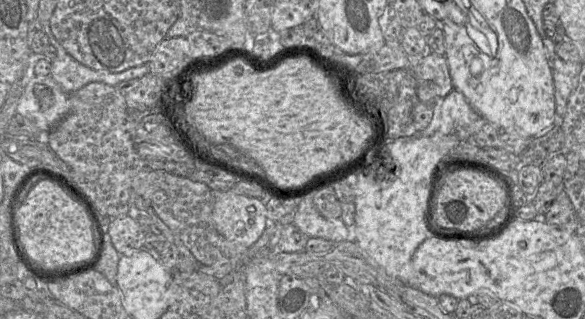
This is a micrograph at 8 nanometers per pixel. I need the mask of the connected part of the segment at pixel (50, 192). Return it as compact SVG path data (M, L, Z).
M50 180L30 189L16 210L20 244L27 258L47 272L62 271L91 260L96 251L92 221L85 208Z

